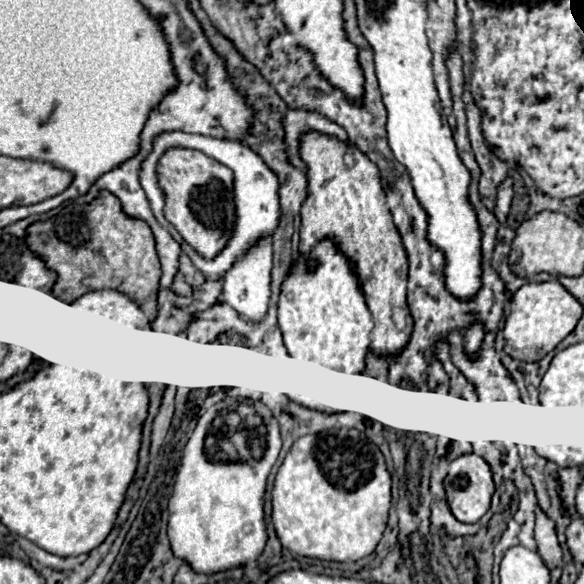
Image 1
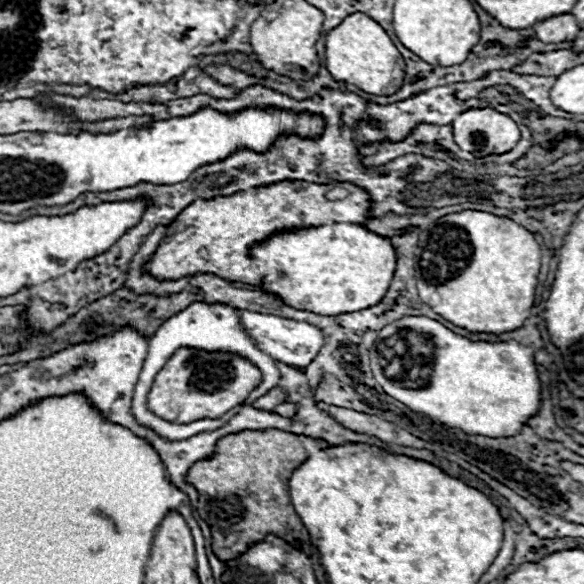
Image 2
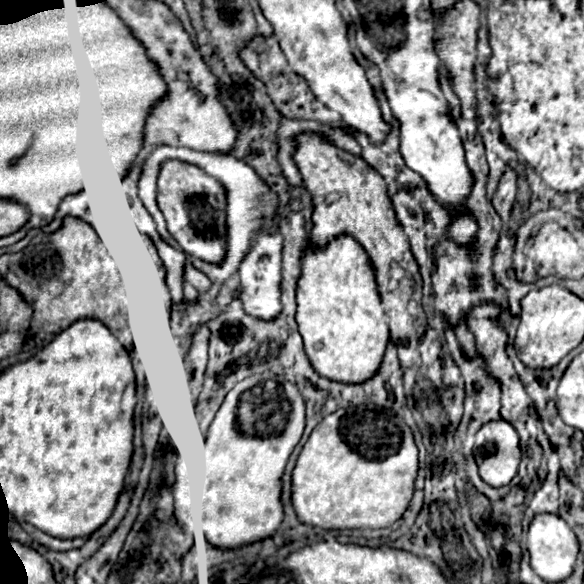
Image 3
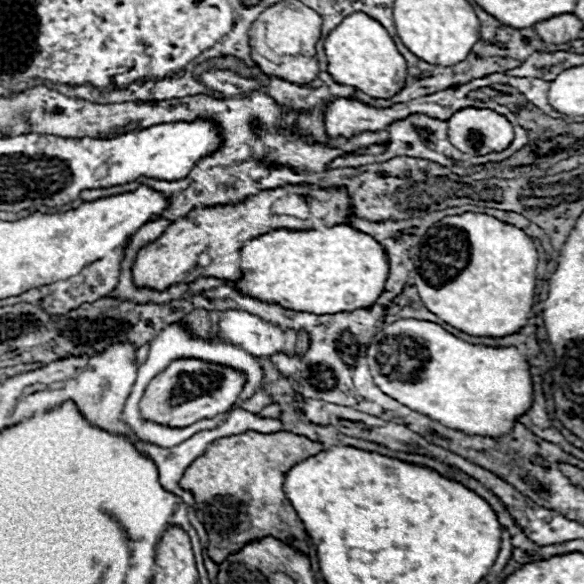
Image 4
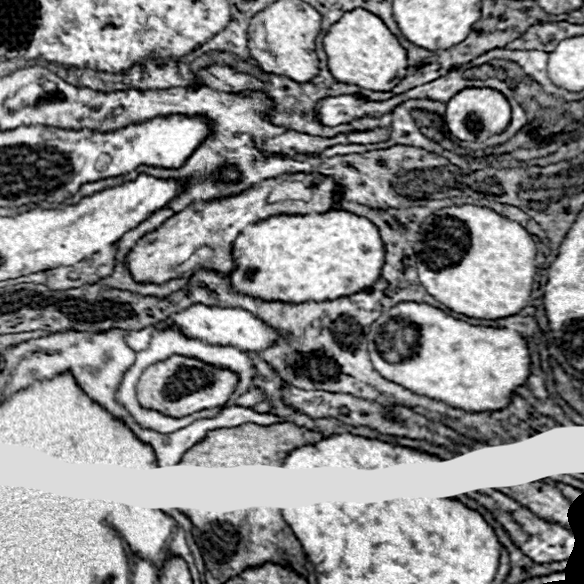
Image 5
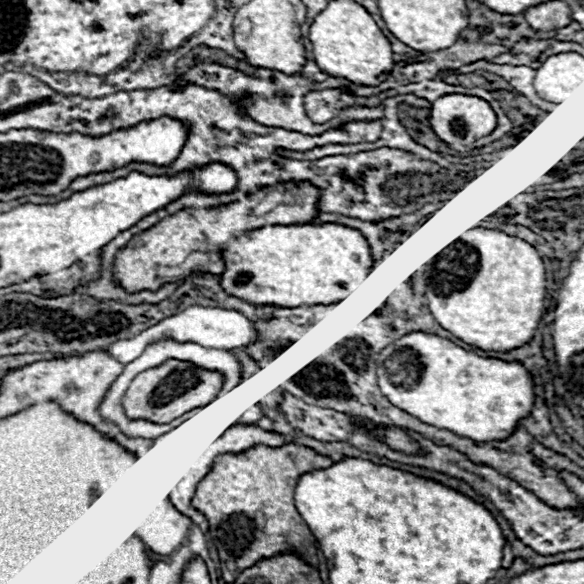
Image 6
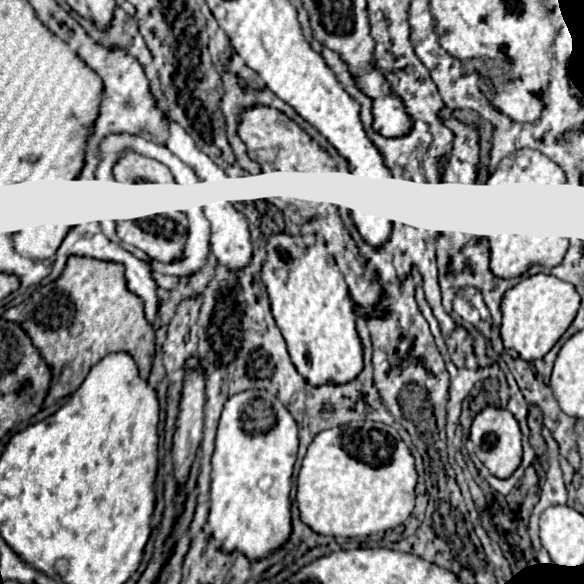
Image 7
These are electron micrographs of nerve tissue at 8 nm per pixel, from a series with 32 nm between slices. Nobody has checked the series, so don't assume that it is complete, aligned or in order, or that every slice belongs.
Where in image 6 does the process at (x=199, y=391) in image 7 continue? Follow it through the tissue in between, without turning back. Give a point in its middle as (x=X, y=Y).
(x=399, y=440)

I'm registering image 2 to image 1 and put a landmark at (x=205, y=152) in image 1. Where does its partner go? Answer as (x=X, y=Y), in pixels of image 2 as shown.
(x=159, y=368)

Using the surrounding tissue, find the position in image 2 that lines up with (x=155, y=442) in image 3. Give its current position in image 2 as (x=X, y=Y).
(x=419, y=439)

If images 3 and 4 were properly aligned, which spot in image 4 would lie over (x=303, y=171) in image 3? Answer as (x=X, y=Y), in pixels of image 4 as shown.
(x=175, y=278)

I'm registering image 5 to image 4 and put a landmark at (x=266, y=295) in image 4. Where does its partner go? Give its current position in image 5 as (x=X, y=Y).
(x=266, y=287)

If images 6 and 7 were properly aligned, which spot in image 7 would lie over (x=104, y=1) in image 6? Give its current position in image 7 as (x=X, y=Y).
(x=509, y=19)

